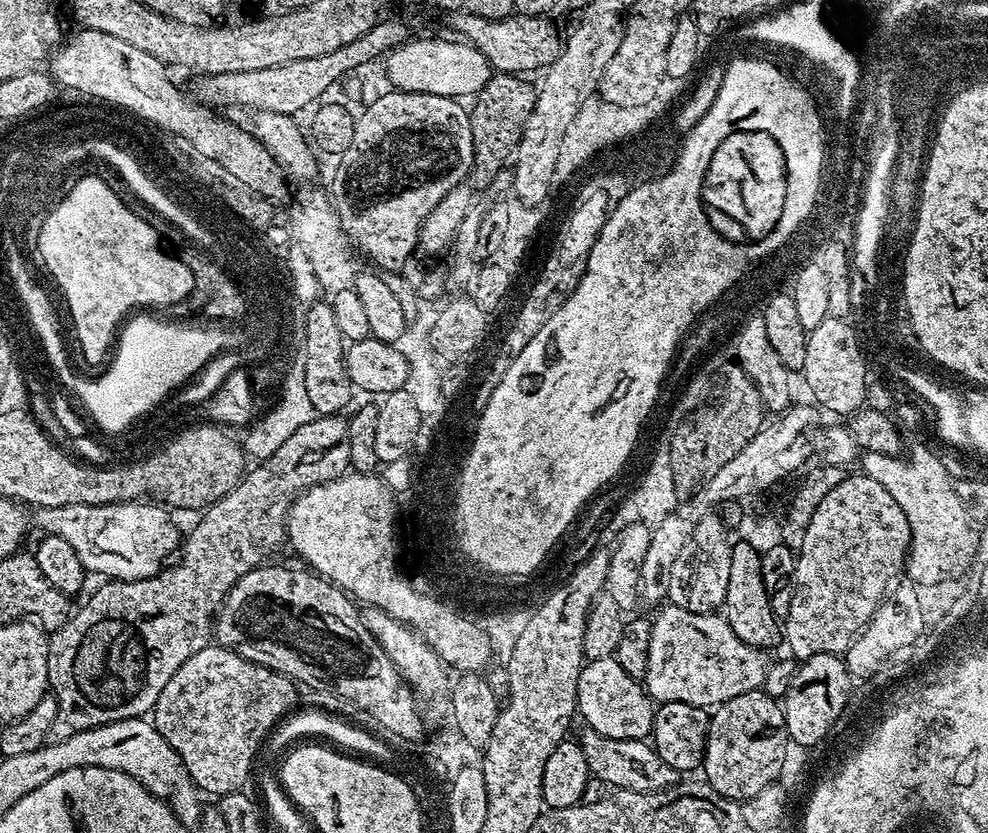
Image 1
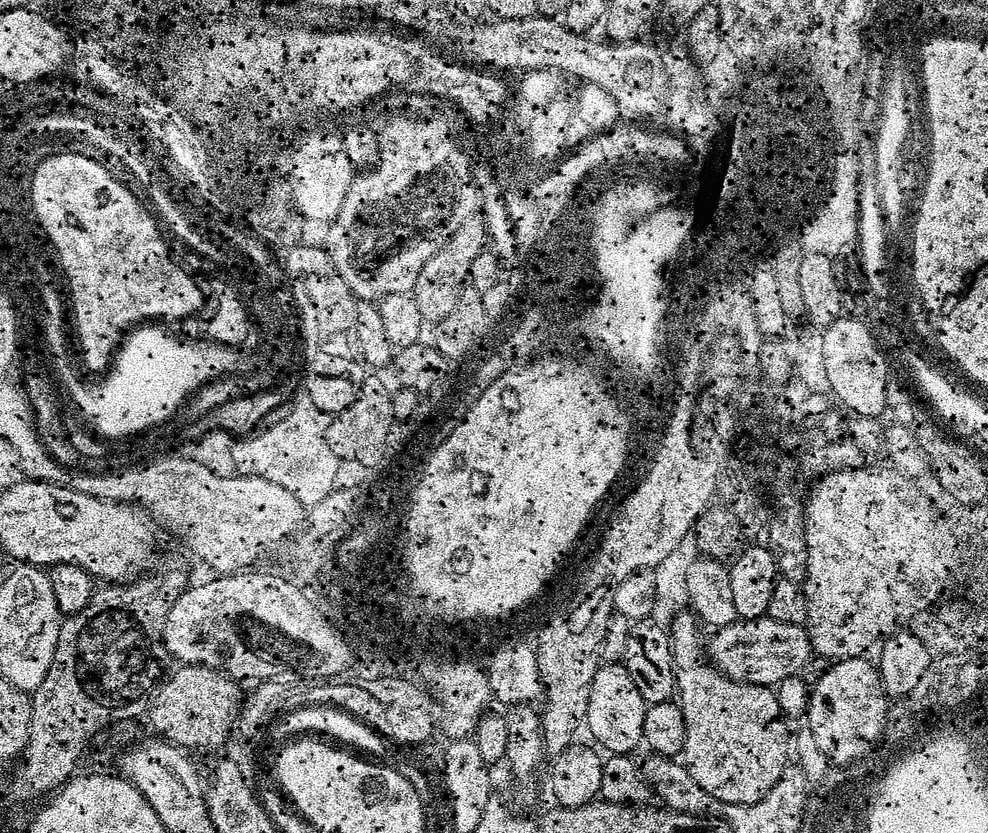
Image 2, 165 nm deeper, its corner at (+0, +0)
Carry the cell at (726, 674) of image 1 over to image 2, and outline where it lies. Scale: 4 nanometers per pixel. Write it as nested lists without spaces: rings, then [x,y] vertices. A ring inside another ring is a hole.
[[[769,616],[746,620],[715,629],[712,640],[712,660],[716,671],[743,684],[775,686],[786,678],[799,676],[814,653],[808,633],[799,624],[774,622]]]

